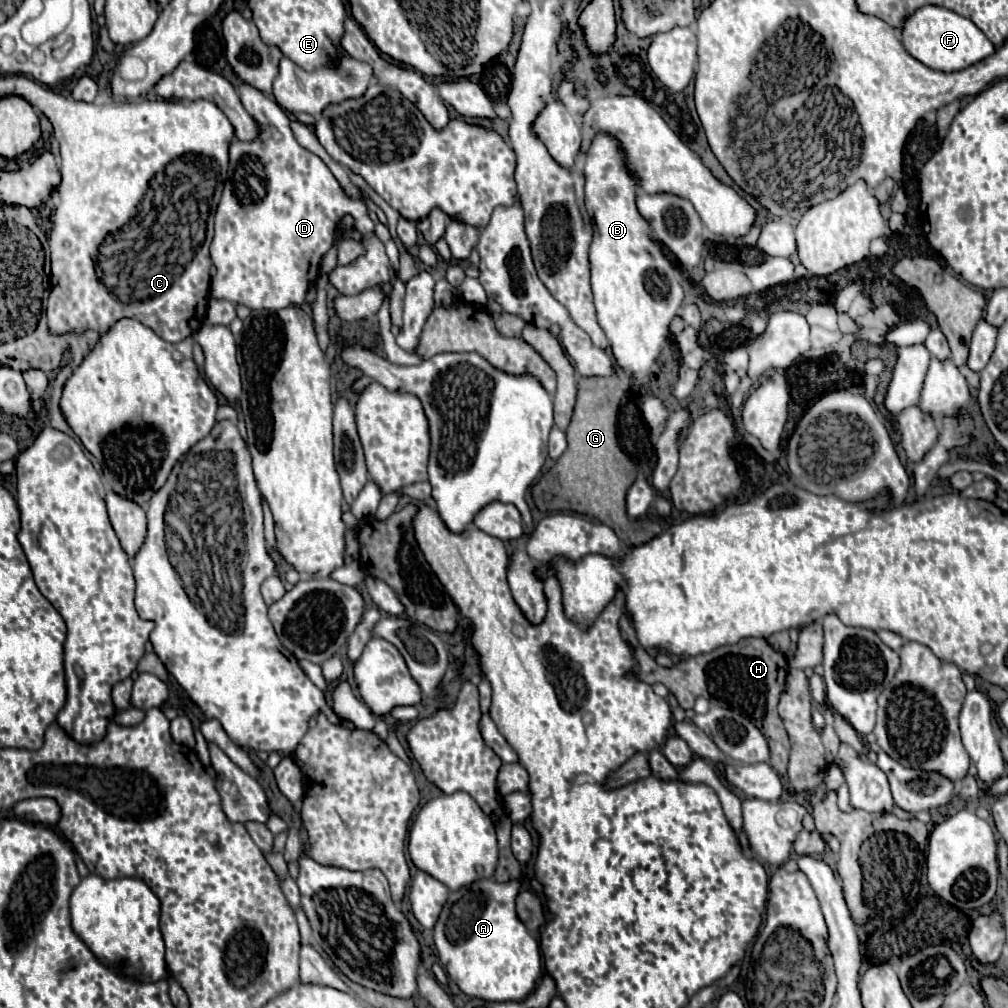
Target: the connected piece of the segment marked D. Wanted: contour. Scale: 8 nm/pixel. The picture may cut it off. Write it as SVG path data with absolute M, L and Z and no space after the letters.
M246 83L240 85L240 99L244 109L256 121L260 133L252 141L234 139L230 143L230 167L224 181L224 193L216 209L214 239L210 245L210 259L216 267L216 275L210 281L210 299L226 299L254 311L280 311L284 307L304 303L306 291L318 279L320 259L332 247L334 229L344 215L354 217L355 227L362 235L374 232L375 224L368 215L365 202L346 197L328 165L296 141L290 117L274 99Z

